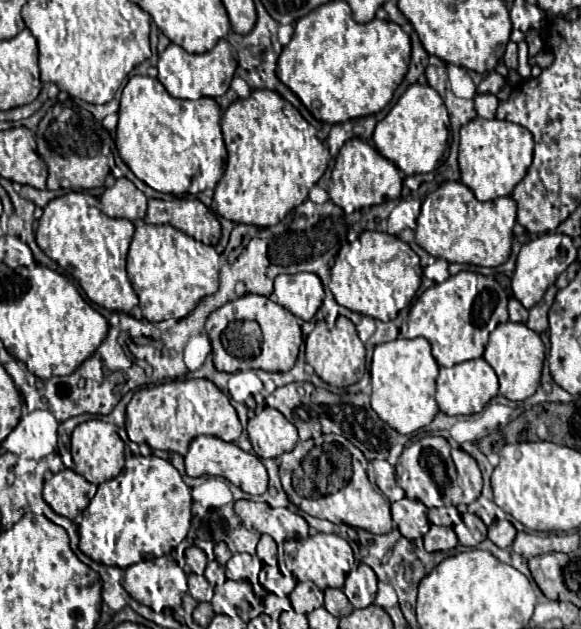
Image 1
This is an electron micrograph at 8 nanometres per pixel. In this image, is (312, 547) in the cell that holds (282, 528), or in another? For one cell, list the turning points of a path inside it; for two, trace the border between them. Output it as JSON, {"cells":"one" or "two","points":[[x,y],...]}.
{"cells":"two","points":[[294,577],[294,573],[286,565],[286,543],[294,540],[294,547],[296,547],[298,541],[304,541],[304,539],[309,537]]}

